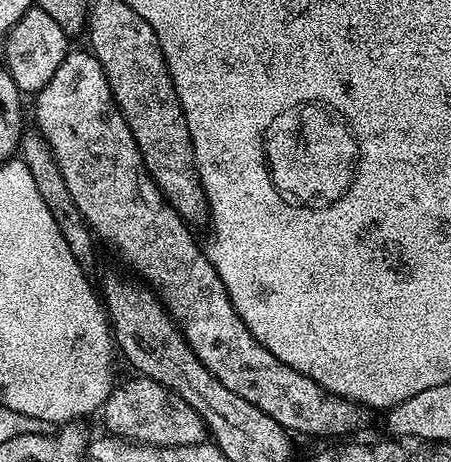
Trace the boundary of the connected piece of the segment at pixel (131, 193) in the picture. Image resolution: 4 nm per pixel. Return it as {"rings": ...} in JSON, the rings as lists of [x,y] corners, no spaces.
{"rings":[[[71,50],[66,53],[64,62],[60,62],[60,70],[56,70],[56,74],[52,78],[52,82],[48,82],[48,86],[44,86],[38,93],[34,104],[34,120],[37,131],[42,133],[42,137],[50,144],[52,154],[56,158],[56,166],[60,168],[60,174],[64,174],[64,183],[68,186],[69,192],[72,194],[72,202],[76,202],[76,207],[80,209],[80,214],[86,220],[86,225],[90,231],[94,233],[99,241],[102,240],[106,244],[111,244],[118,251],[118,256],[127,264],[125,267],[131,273],[137,274],[149,287],[156,290],[165,309],[170,313],[171,317],[176,321],[182,337],[190,343],[191,350],[196,354],[196,358],[200,358],[200,362],[220,382],[224,382],[224,386],[228,386],[228,390],[232,390],[236,394],[240,394],[240,398],[248,398],[248,402],[252,402],[252,406],[260,406],[260,410],[264,410],[264,414],[268,414],[272,418],[276,418],[276,422],[280,422],[280,426],[291,434],[303,432],[306,436],[342,436],[338,438],[346,438],[349,432],[354,432],[357,428],[362,428],[369,422],[371,413],[367,411],[363,405],[355,404],[353,400],[346,400],[343,396],[332,394],[320,386],[312,378],[308,378],[304,374],[300,374],[300,370],[292,370],[292,366],[288,366],[284,362],[280,362],[280,358],[276,358],[276,354],[272,354],[265,346],[250,333],[248,326],[244,326],[244,322],[240,318],[240,314],[236,314],[236,310],[232,306],[230,296],[226,293],[224,282],[220,278],[220,274],[216,274],[216,270],[212,266],[212,262],[206,256],[203,245],[194,241],[191,225],[180,218],[180,214],[176,214],[174,207],[170,205],[162,196],[162,192],[156,186],[156,182],[146,172],[146,167],[142,161],[140,150],[136,146],[136,138],[132,138],[132,130],[128,126],[128,122],[122,116],[122,111],[116,106],[112,90],[108,86],[108,78],[104,74],[104,70],[100,66],[100,62],[95,58],[93,52],[83,50]]]}

